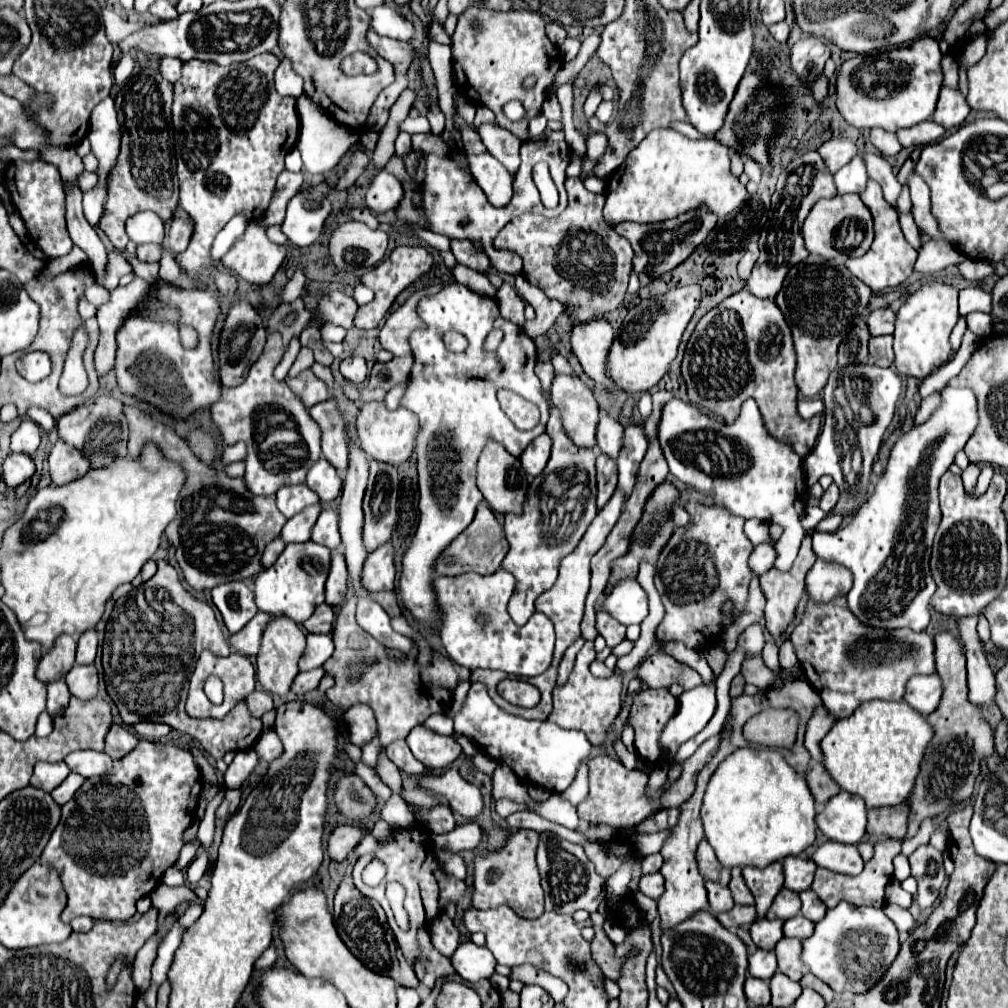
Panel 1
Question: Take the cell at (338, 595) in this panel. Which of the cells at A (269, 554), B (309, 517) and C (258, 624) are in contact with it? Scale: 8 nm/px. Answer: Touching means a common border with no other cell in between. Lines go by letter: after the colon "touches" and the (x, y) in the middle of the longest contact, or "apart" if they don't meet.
A: apart
B: apart
C: apart

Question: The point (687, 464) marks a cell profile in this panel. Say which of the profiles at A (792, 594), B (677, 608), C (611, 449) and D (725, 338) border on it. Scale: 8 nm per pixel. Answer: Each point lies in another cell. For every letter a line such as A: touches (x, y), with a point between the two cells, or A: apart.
A: touches (795, 558)
B: touches (729, 510)
C: apart
D: touches (737, 416)

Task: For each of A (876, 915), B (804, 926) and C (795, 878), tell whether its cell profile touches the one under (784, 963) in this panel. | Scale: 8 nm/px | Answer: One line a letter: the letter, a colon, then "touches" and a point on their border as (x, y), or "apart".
A: touches (800, 956)
B: touches (793, 937)
C: apart

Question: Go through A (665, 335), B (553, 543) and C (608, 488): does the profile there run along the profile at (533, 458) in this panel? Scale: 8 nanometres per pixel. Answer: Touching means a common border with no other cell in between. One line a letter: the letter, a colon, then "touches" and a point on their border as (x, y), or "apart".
A: apart
B: touches (549, 456)
C: apart

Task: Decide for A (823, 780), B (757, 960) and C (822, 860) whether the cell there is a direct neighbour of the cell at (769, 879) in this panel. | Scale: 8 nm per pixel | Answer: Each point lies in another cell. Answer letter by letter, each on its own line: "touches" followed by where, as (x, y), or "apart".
A: apart
B: apart
C: apart

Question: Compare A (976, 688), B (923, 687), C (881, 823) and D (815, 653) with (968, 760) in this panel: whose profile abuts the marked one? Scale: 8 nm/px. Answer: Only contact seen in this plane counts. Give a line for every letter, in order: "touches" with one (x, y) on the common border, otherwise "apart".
A: touches (966, 672)
B: touches (941, 694)
C: touches (907, 819)
D: touches (933, 654)

